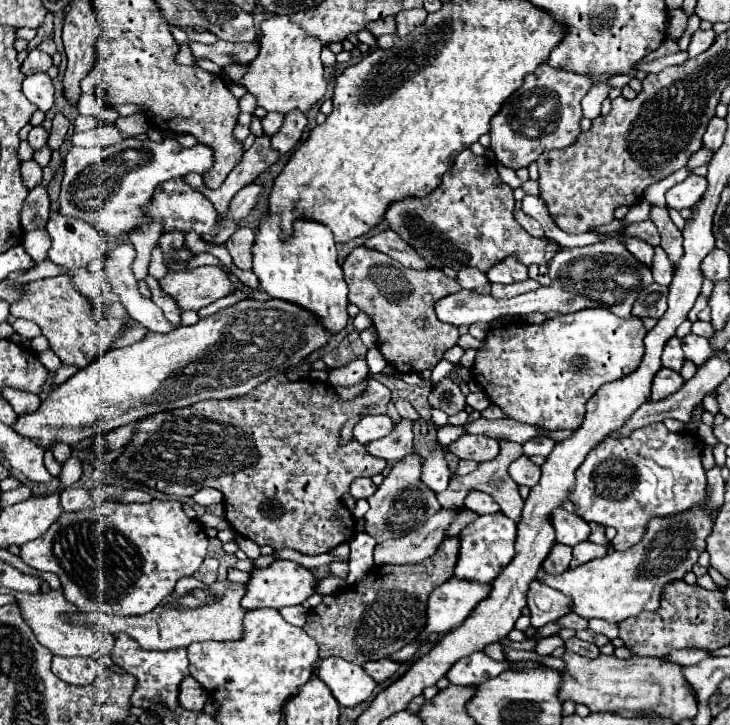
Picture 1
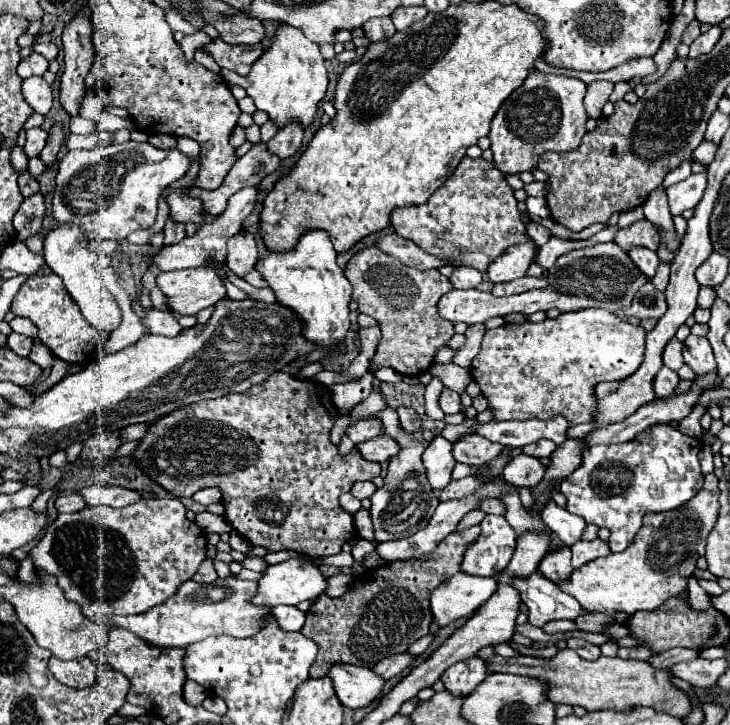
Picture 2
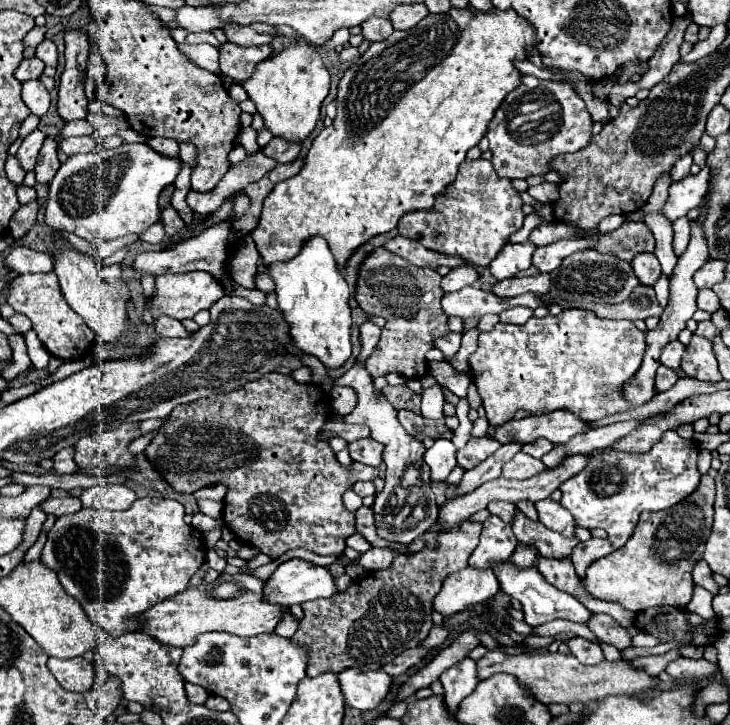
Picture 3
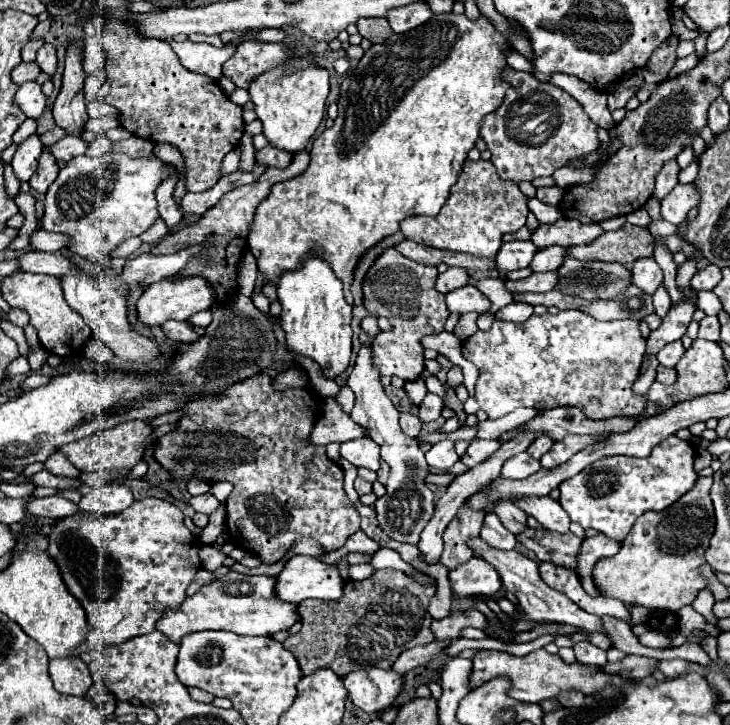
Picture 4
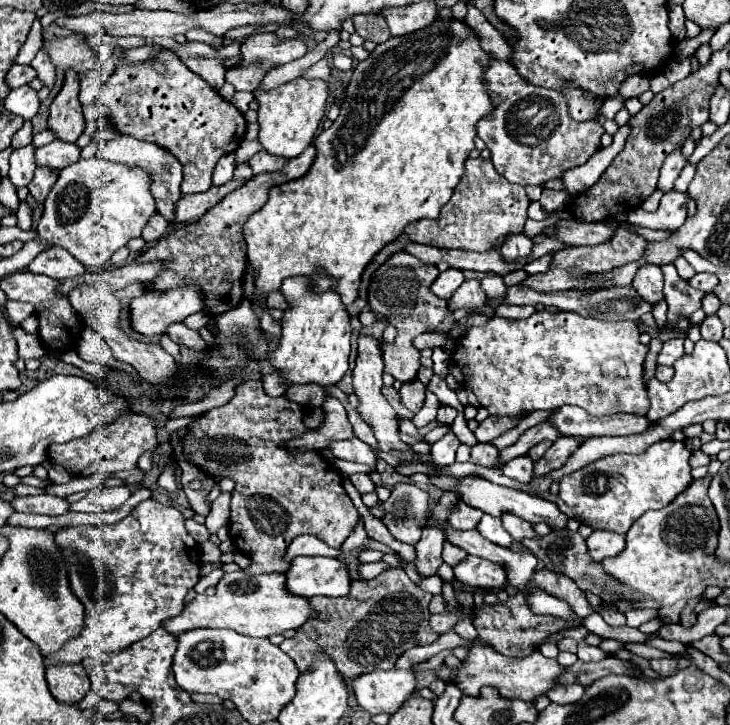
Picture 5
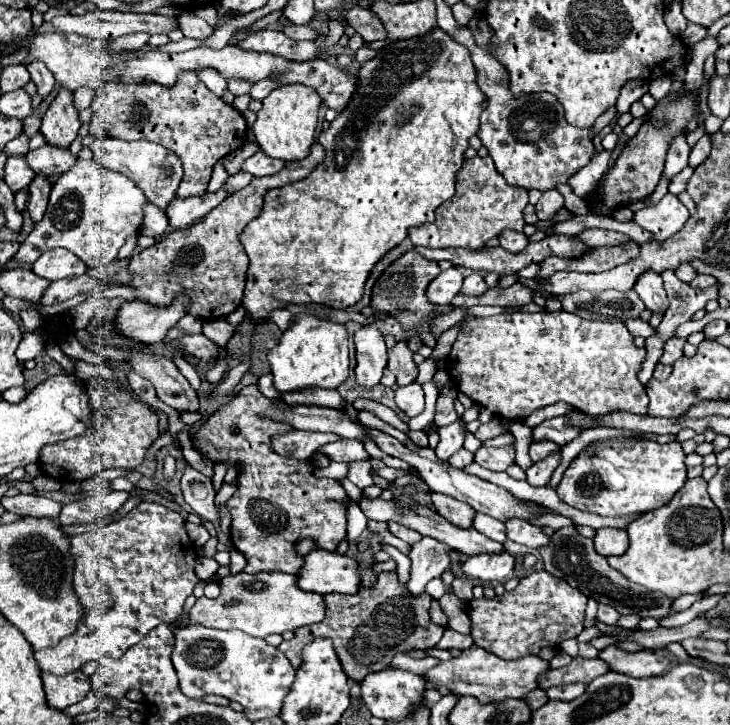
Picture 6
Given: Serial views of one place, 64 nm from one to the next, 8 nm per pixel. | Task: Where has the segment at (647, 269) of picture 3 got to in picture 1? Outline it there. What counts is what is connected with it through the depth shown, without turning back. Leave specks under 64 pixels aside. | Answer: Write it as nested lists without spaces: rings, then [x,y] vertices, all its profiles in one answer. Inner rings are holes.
[[[624,236],[624,244],[626,248],[644,264],[652,264],[652,256],[654,256],[654,250],[650,244],[644,244],[644,240],[636,240],[632,236]]]

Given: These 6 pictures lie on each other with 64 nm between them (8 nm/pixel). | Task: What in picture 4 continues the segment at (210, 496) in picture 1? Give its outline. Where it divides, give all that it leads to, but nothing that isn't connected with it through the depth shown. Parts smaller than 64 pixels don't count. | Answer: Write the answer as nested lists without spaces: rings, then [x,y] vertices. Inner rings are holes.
[[[214,482],[214,484],[210,486],[210,494],[216,496],[220,502],[224,502],[230,492],[232,492],[232,484],[230,484],[230,482]]]

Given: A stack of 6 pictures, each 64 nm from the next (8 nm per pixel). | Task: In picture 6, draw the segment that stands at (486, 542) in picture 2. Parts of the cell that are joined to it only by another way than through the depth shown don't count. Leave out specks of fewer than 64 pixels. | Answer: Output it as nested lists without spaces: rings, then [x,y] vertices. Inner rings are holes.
[[[476,512],[474,528],[476,528],[478,532],[482,532],[484,536],[488,536],[490,540],[496,540],[496,542],[500,542],[500,544],[504,544],[504,542],[508,540],[506,530],[504,530],[504,522],[500,522],[500,520],[492,518],[492,516]]]

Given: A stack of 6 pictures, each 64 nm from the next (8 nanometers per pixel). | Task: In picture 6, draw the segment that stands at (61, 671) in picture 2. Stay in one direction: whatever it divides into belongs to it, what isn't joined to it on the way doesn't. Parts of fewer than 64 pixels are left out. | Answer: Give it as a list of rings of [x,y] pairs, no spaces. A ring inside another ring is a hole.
[[[52,672],[42,674],[46,700],[54,708],[68,708],[80,702],[90,692],[90,678],[82,672],[68,672],[64,676],[52,676]]]

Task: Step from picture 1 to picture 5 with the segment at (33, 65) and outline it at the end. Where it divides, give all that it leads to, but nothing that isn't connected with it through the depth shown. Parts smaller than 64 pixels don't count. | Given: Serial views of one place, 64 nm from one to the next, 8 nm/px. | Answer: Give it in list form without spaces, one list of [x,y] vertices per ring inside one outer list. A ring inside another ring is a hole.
[[[14,64],[6,76],[6,82],[10,88],[20,88],[24,84],[30,84],[34,78],[36,78],[36,70],[32,66]]]

